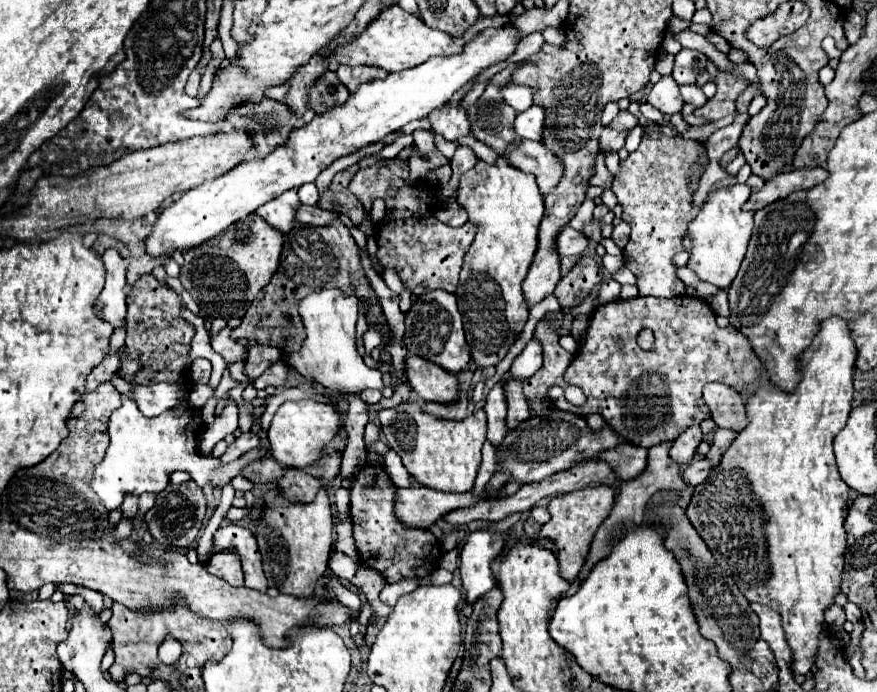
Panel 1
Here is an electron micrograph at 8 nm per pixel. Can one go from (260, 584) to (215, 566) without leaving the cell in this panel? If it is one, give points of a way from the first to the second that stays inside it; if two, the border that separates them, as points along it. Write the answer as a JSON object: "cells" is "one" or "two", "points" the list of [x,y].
{"cells":"two","points":[[212,553],[226,551],[229,548],[233,547],[234,551],[237,551],[237,554],[240,556],[242,562],[242,571],[244,572],[244,585]]}

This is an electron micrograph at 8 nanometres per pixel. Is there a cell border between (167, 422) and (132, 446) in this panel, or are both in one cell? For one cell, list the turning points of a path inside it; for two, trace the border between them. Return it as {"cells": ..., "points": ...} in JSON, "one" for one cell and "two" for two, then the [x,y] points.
{"cells":"one","points":[[153,431]]}

